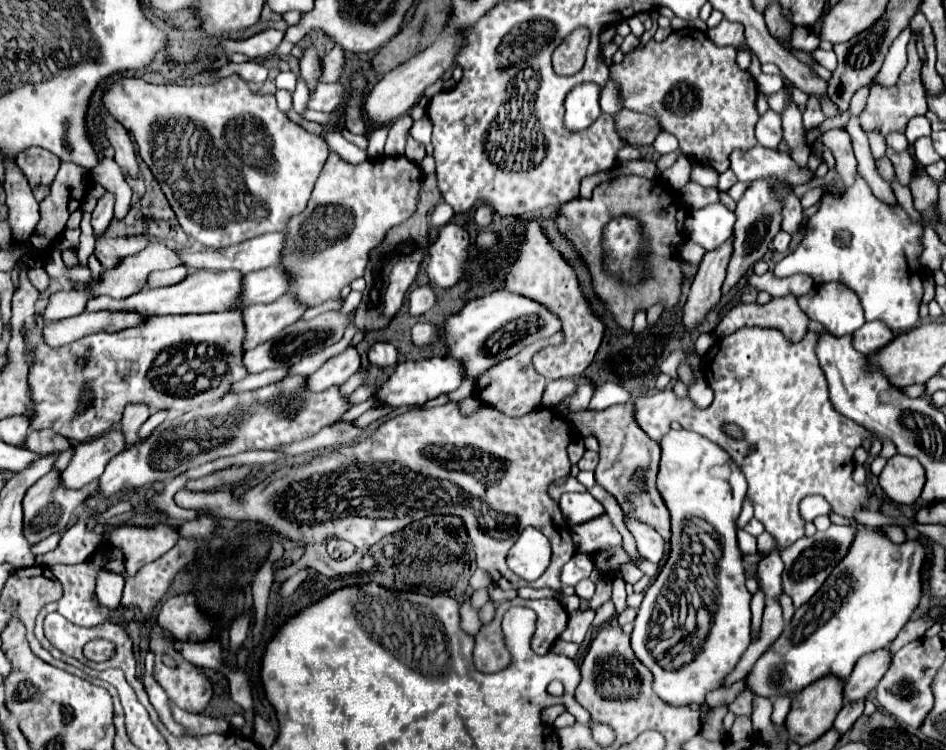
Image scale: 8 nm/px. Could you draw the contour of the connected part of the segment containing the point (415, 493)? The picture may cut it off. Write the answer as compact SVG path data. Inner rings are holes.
M448 402L444 406L436 406L430 410L416 410L398 414L380 428L364 438L358 444L342 446L334 452L326 452L316 456L308 464L282 468L272 474L272 480L264 486L256 486L248 490L242 498L232 496L230 492L190 492L180 490L174 496L174 502L180 508L194 508L194 510L210 510L222 518L232 520L254 520L262 522L268 528L290 536L292 540L306 542L306 552L298 560L298 564L278 570L278 580L286 580L300 568L316 568L318 572L339 578L340 574L369 572L374 566L372 556L368 554L370 546L380 542L384 536L390 536L404 526L412 524L414 520L422 520L424 516L460 516L464 520L464 528L468 532L470 544L474 546L476 564L478 568L490 572L502 590L518 590L524 586L530 588L550 588L560 594L560 568L574 556L576 548L572 544L570 526L566 524L558 504L548 496L548 484L556 478L570 474L570 458L568 458L568 444L574 440L574 432L570 426L562 422L558 428L554 424L554 414L546 408L532 410L520 418L510 418L500 414L500 410L492 406L482 406L476 414L464 416L456 402ZM526 526L538 528L552 544L552 560L548 570L534 582L524 582L506 566L506 554L512 548L512 542ZM328 536L338 536L356 546L354 560L332 560L326 554L326 540Z

